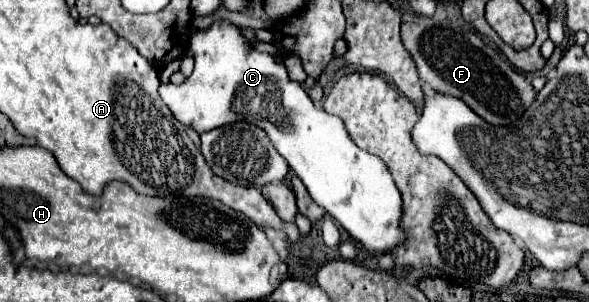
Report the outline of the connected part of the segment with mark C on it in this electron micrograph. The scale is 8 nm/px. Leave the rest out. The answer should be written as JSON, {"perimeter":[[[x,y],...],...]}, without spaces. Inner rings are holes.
{"perimeter":[[[216,20],[210,28],[194,32],[190,36],[189,47],[196,60],[194,72],[180,86],[160,84],[160,96],[172,110],[176,120],[180,120],[184,126],[194,128],[198,134],[232,122],[250,122],[260,126],[268,134],[278,154],[282,154],[282,158],[288,162],[290,170],[294,170],[294,174],[304,182],[312,200],[316,200],[336,222],[340,222],[348,230],[348,234],[366,250],[370,250],[372,254],[388,252],[392,246],[400,244],[406,238],[400,226],[402,198],[392,182],[388,168],[384,168],[384,162],[374,154],[358,148],[338,116],[316,108],[306,90],[298,82],[288,78],[282,62],[278,62],[270,54],[260,54],[256,48],[252,48],[238,26],[230,24],[228,20]]]}

